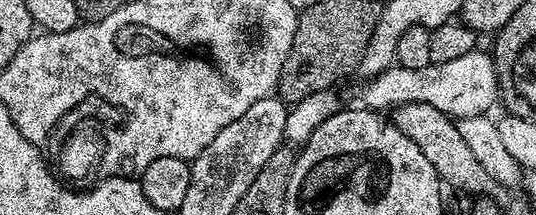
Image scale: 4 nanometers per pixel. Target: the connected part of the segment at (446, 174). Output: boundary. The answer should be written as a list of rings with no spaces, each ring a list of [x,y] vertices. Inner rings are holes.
[[[401,104],[390,111],[389,121],[395,125],[417,148],[421,148],[421,153],[429,159],[429,164],[438,172],[440,179],[448,187],[456,186],[459,190],[464,190],[470,196],[491,196],[497,190],[497,184],[481,163],[473,156],[472,149],[465,142],[464,137],[458,132],[456,119],[450,118],[445,112],[433,108],[433,104]]]

